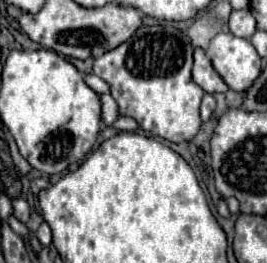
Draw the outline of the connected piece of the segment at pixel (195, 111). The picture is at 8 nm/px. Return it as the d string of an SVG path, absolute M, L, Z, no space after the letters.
M167 24L141 26L127 42L95 58L93 74L111 86L121 116L131 116L139 126L169 142L189 142L201 128L199 104L203 90L191 80L193 46L181 30Z

